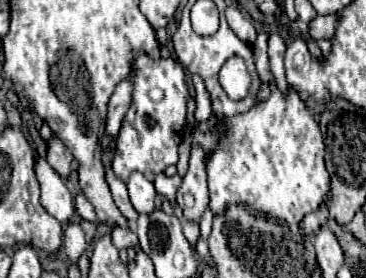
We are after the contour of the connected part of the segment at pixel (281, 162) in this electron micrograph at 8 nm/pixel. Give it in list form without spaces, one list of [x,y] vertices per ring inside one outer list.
[[[261,28],[253,44],[255,64],[261,80],[269,80],[273,94],[253,106],[245,114],[229,118],[229,134],[219,142],[217,150],[207,160],[209,174],[209,208],[213,214],[223,212],[225,204],[245,204],[257,212],[271,214],[285,220],[288,227],[298,230],[298,225],[313,210],[319,208],[329,192],[329,176],[325,170],[325,144],[317,120],[301,102],[295,90],[287,98],[275,86],[267,60],[269,30]]]

